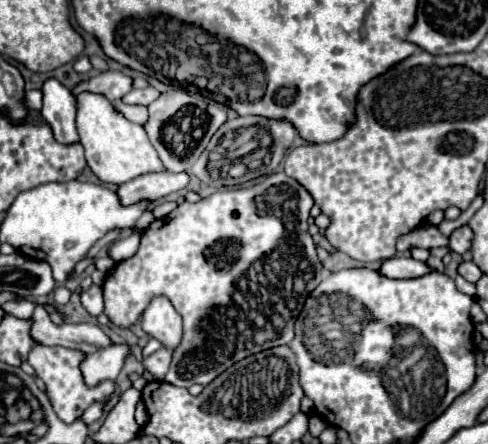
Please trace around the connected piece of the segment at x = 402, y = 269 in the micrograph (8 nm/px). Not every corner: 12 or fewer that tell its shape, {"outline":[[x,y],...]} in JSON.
{"outline":[[394,256],[378,272],[386,278],[428,274],[426,262]]}

